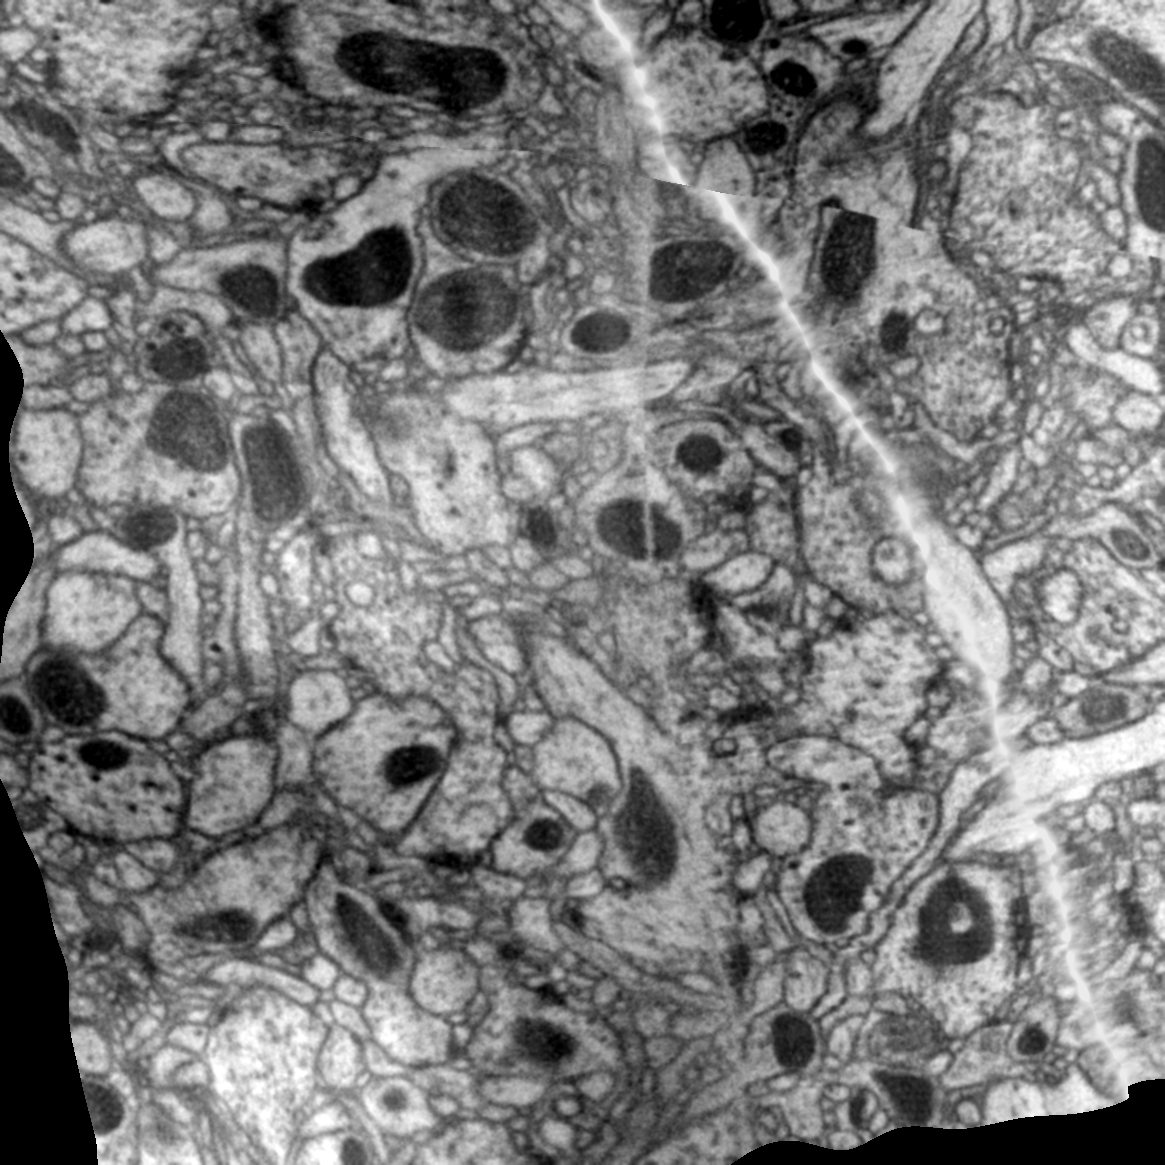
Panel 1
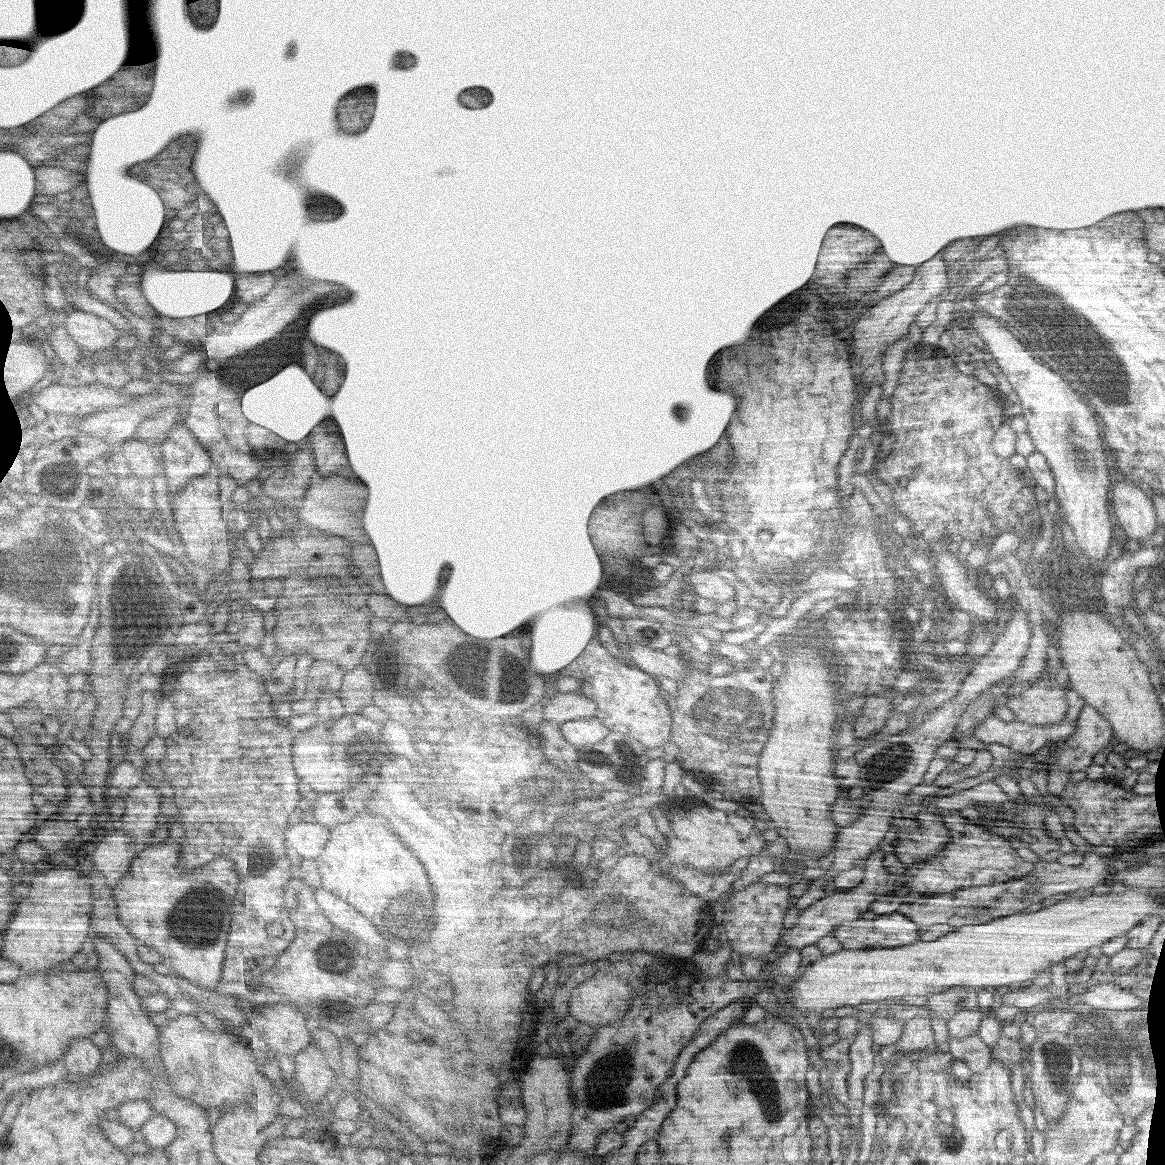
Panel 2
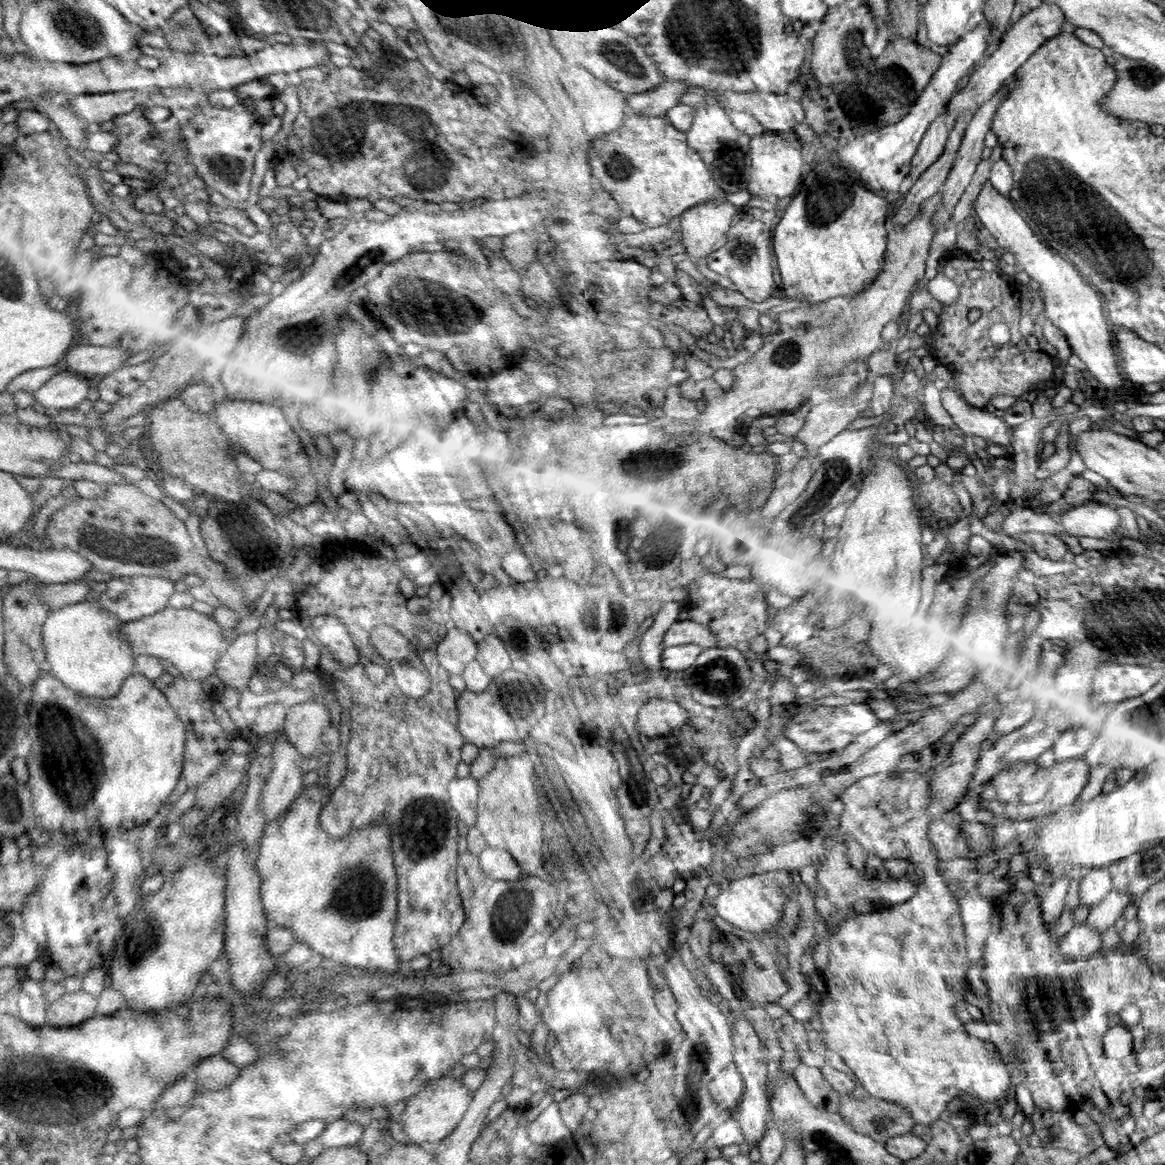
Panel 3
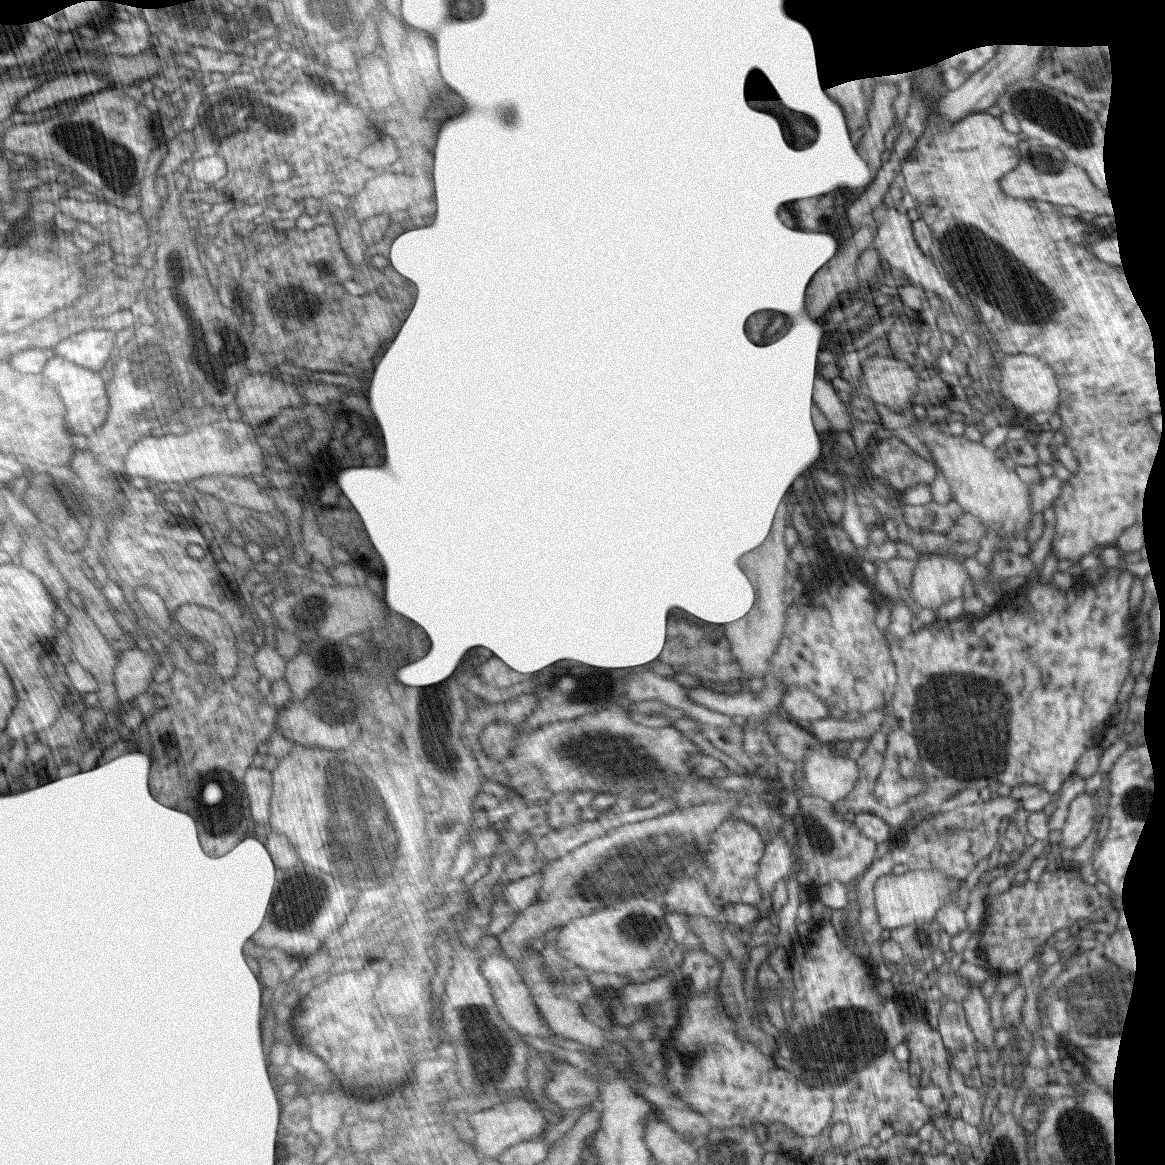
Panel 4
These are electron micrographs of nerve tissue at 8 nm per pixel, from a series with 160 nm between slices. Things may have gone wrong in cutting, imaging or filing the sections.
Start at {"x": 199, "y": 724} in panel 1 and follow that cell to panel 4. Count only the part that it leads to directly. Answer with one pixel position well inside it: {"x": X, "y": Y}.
{"x": 68, "y": 729}

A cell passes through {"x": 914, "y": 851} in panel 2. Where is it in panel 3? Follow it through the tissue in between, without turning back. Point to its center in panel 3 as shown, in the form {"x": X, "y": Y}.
{"x": 1145, "y": 612}

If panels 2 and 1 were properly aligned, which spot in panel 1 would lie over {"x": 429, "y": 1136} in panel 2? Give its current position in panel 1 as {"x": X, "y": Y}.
{"x": 671, "y": 969}

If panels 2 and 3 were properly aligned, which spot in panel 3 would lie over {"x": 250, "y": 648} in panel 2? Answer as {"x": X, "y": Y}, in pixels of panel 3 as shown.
{"x": 379, "y": 608}

